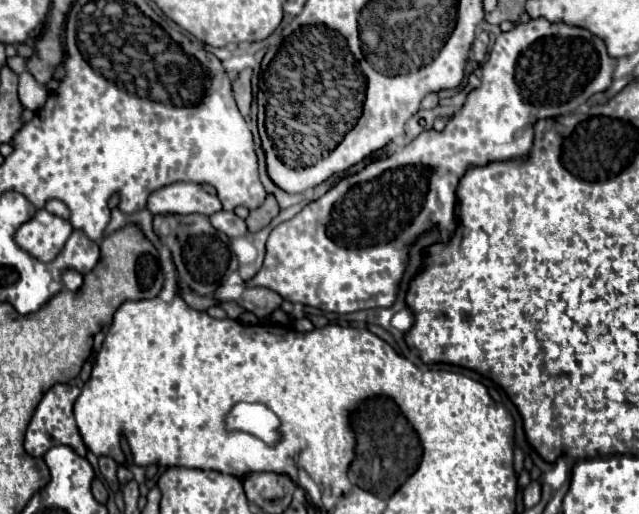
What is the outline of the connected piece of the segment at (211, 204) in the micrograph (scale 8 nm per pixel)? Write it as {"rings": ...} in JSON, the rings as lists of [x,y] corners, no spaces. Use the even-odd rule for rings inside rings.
{"rings":[[[171,183],[171,185],[151,193],[147,209],[153,215],[203,213],[209,217],[211,213],[217,213],[223,207],[219,205],[219,199],[215,195],[209,195],[203,187],[199,187],[195,183]]]}

